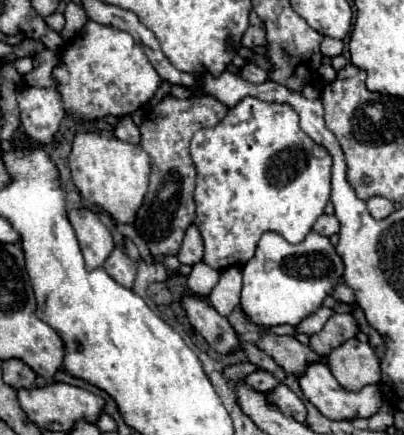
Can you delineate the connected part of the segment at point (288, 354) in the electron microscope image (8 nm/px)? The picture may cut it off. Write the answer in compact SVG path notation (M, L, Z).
M262 334L256 340L256 346L270 358L274 358L274 362L290 374L302 374L308 362L322 360L322 356L312 352L308 346L300 344L294 336Z

